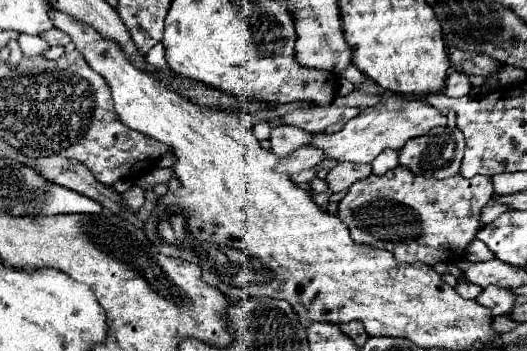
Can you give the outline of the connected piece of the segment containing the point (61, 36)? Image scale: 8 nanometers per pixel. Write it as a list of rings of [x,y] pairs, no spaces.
[[[52,28],[48,32],[42,32],[40,38],[44,38],[50,46],[66,46],[70,42],[70,36],[64,34],[64,32],[60,32],[58,28]]]

